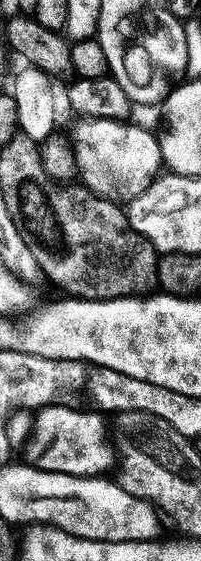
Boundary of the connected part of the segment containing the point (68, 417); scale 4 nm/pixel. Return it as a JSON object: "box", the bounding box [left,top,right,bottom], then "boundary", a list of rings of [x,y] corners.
{"box":[24,404,116,478],"boundary":[[[70,404],[43,406],[33,415],[33,430],[26,443],[24,458],[37,470],[71,474],[77,478],[102,476],[110,465],[115,465],[116,450],[110,447],[106,435],[106,422],[101,413],[89,414],[86,410],[73,410]]]}

